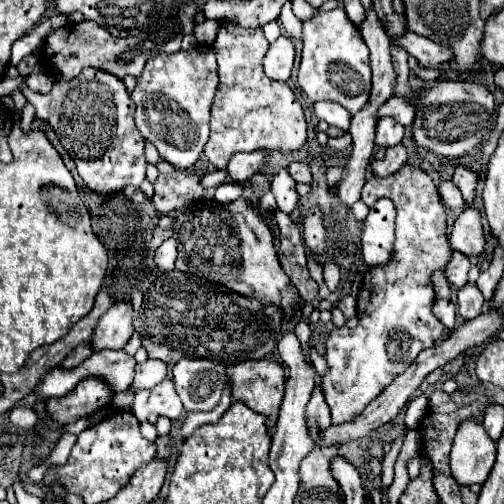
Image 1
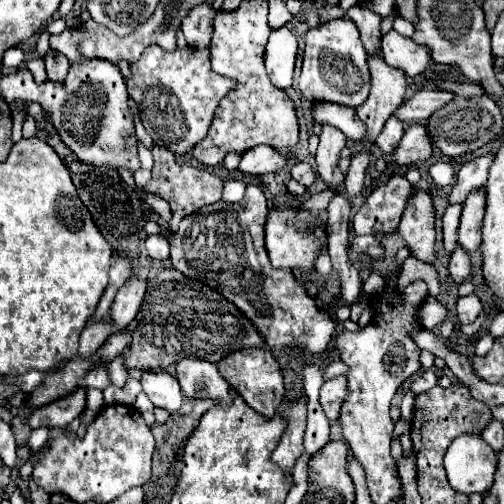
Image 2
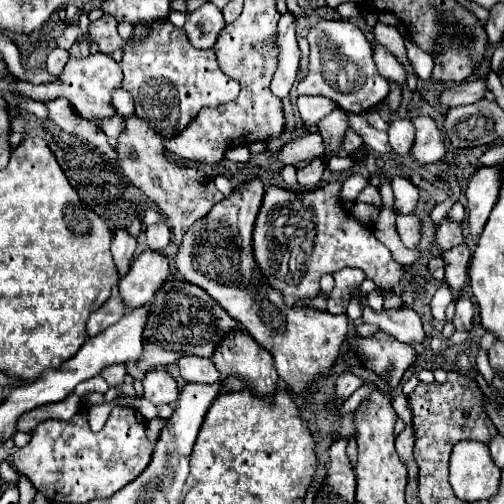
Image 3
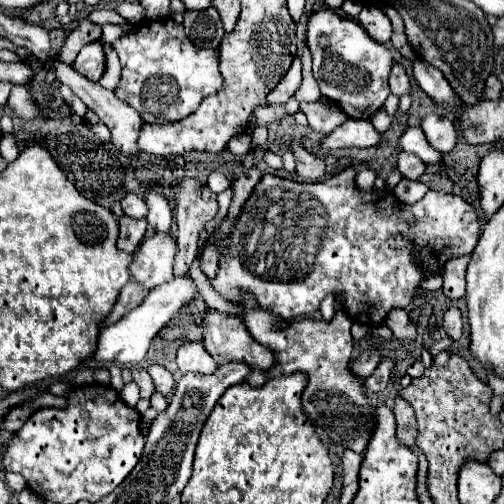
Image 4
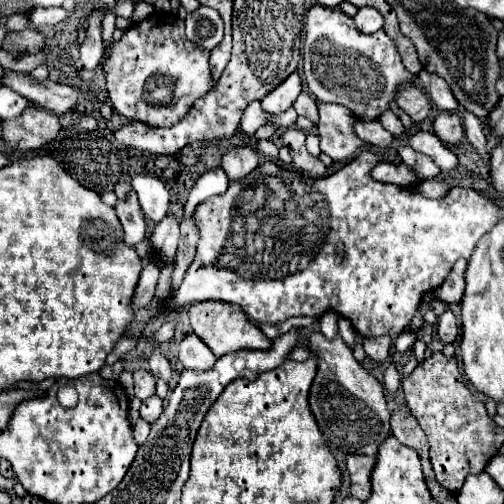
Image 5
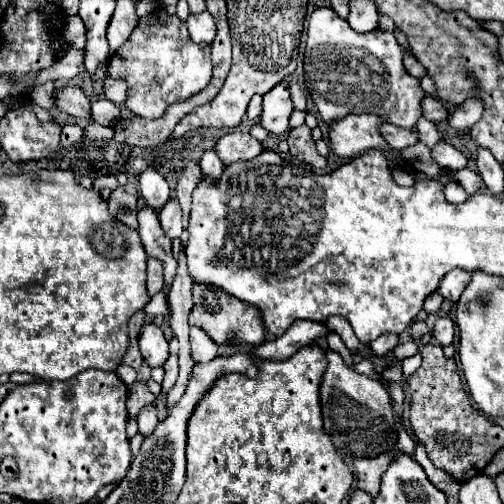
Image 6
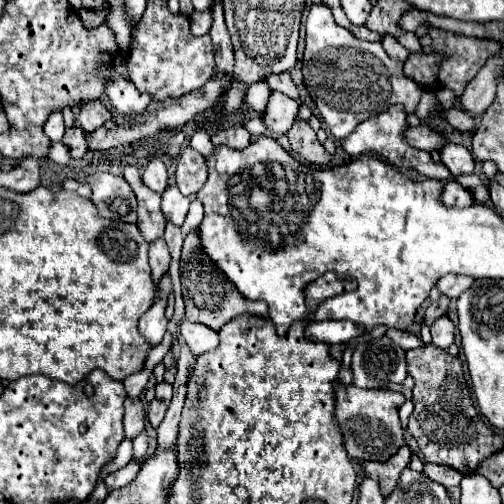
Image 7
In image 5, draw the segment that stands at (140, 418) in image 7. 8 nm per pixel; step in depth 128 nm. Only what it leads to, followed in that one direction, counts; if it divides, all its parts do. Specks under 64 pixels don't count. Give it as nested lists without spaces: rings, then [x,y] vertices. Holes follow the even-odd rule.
[[[137,370],[133,375],[134,379],[134,396],[140,400],[146,400],[154,396],[156,392],[155,379],[148,371]]]

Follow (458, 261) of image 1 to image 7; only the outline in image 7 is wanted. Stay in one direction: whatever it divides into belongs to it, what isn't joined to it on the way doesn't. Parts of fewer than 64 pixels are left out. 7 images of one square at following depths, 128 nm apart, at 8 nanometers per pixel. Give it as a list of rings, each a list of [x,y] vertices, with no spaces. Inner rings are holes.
[[[446,274],[438,280],[436,288],[448,296],[448,298],[458,298],[462,292],[466,292],[470,286],[472,286],[474,278],[468,278],[468,276],[458,276],[458,274]]]

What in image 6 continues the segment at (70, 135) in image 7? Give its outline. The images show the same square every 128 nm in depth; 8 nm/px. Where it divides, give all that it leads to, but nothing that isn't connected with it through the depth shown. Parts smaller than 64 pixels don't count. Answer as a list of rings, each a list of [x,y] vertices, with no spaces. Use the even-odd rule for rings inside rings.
[[[90,122],[84,128],[84,140],[100,140],[100,138],[112,138],[112,136],[114,136],[114,130],[100,126],[98,122]]]

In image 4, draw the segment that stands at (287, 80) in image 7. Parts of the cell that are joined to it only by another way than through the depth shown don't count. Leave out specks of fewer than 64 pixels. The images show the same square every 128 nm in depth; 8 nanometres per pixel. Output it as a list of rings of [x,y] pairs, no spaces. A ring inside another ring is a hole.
[[[302,102],[300,110],[306,114],[308,124],[320,134],[328,134],[336,126],[344,124],[344,120],[348,120],[348,116],[338,106],[326,106],[320,102],[314,102],[314,104]]]

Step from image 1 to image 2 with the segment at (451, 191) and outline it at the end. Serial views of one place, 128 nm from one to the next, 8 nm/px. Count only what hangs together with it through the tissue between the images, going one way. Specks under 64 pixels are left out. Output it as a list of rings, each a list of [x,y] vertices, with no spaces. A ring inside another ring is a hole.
[[[450,204],[444,212],[442,218],[442,228],[444,228],[444,248],[452,252],[456,248],[456,232],[458,232],[458,220],[460,220],[462,204]]]

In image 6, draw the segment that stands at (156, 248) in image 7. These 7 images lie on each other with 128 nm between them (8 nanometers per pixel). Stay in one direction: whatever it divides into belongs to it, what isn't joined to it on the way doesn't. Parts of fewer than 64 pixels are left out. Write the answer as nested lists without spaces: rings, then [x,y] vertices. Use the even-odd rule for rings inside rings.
[[[148,258],[148,278],[146,278],[148,296],[154,296],[162,290],[162,264],[160,260]]]

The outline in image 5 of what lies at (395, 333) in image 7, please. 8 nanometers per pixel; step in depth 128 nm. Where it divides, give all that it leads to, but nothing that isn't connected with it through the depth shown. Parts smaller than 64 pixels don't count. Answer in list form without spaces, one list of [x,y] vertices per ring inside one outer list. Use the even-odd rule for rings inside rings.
[[[372,336],[372,340],[364,340],[364,352],[370,362],[380,364],[390,356],[390,336]]]

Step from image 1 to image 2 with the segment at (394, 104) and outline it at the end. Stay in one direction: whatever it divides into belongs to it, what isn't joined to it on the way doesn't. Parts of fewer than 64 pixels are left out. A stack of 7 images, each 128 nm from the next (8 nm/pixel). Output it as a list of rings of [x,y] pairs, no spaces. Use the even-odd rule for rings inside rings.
[[[434,86],[418,90],[412,98],[404,100],[404,104],[400,104],[400,108],[396,108],[394,116],[402,122],[410,122],[416,124],[420,120],[426,120],[434,110],[442,108],[454,94],[446,92],[446,90],[438,90]]]

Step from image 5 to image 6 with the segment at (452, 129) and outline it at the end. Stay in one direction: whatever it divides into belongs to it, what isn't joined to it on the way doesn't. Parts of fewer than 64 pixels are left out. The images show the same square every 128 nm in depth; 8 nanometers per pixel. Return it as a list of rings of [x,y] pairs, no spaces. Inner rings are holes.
[[[472,98],[472,100],[462,102],[454,112],[450,112],[450,116],[448,116],[446,122],[454,130],[468,130],[468,128],[472,128],[480,120],[482,112],[484,112],[482,100]]]

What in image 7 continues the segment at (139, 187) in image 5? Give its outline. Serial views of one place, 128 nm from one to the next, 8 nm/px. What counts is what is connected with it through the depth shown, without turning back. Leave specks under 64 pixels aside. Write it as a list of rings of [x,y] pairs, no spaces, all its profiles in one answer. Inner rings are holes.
[[[152,158],[142,174],[142,182],[152,190],[152,192],[158,192],[162,194],[166,188],[168,188],[168,172],[166,172],[166,166],[160,158]]]

